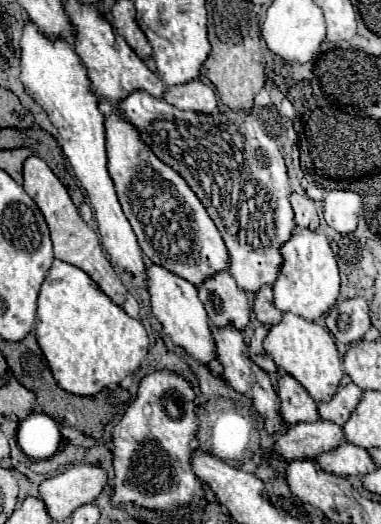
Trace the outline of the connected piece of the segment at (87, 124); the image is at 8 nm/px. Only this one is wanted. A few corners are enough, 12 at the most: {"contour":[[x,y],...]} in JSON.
{"contour":[[32,22],[26,92],[62,136],[110,258],[146,276],[106,170],[104,116],[80,58]]}

